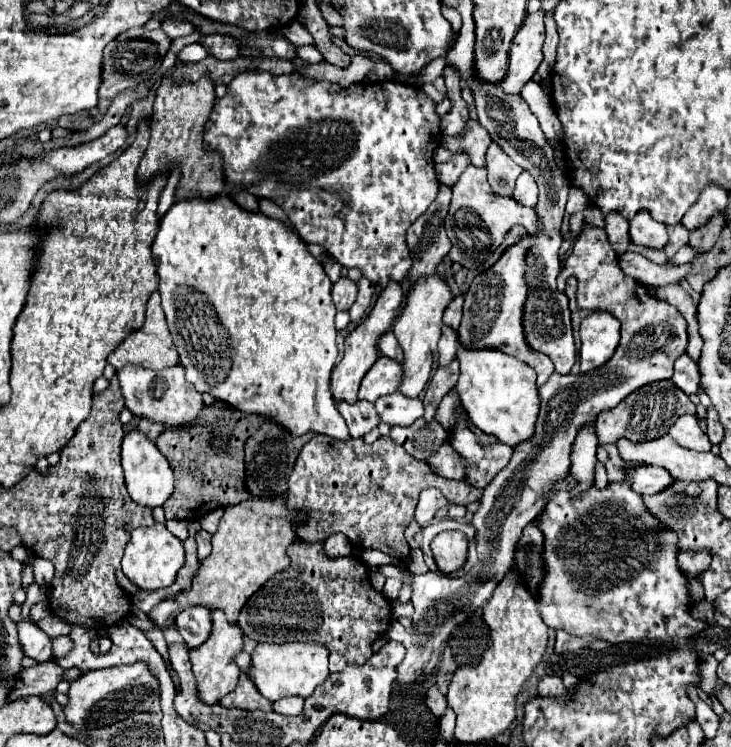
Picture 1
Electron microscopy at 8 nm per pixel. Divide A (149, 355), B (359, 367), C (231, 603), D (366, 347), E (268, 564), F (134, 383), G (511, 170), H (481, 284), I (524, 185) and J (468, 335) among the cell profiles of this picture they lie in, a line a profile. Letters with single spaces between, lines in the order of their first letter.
A
B D
C E
F
G
H J
I

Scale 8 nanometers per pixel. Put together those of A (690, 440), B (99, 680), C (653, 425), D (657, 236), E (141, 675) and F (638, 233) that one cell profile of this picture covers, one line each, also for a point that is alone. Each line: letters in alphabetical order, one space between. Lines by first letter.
A
B E
C
D F

